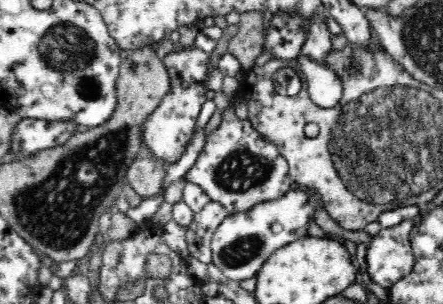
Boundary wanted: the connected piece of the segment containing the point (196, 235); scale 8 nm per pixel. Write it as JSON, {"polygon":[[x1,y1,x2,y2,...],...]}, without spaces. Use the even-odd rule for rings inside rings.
{"polygon":[[210,199,201,210,193,214,193,220,186,229,189,257,198,258,201,262,212,262,212,241,214,229,229,214,220,202]]}

